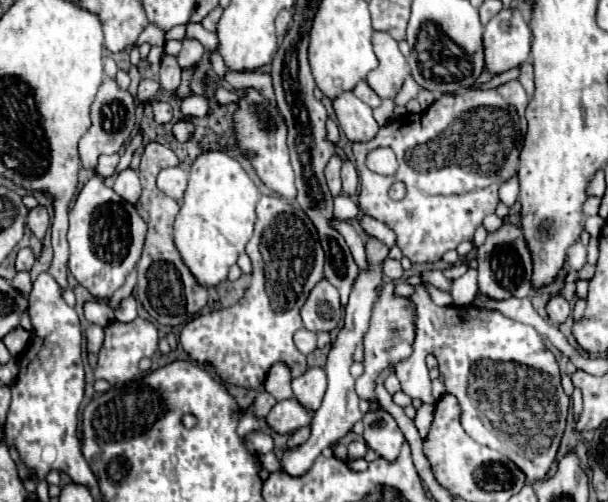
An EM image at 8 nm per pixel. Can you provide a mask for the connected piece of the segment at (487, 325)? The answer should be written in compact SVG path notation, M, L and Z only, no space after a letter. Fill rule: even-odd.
M417 285L411 297L417 309L417 335L413 343L413 355L395 365L395 375L401 381L401 391L411 399L421 399L423 403L433 403L431 379L425 365L425 355L433 353L441 367L441 377L445 381L447 393L455 395L461 403L463 415L461 425L467 435L487 447L493 447L507 455L527 477L529 483L541 481L551 469L557 449L565 431L569 397L561 387L561 375L555 355L545 347L543 337L529 325L513 321L499 311L471 307L437 307L427 291Z

